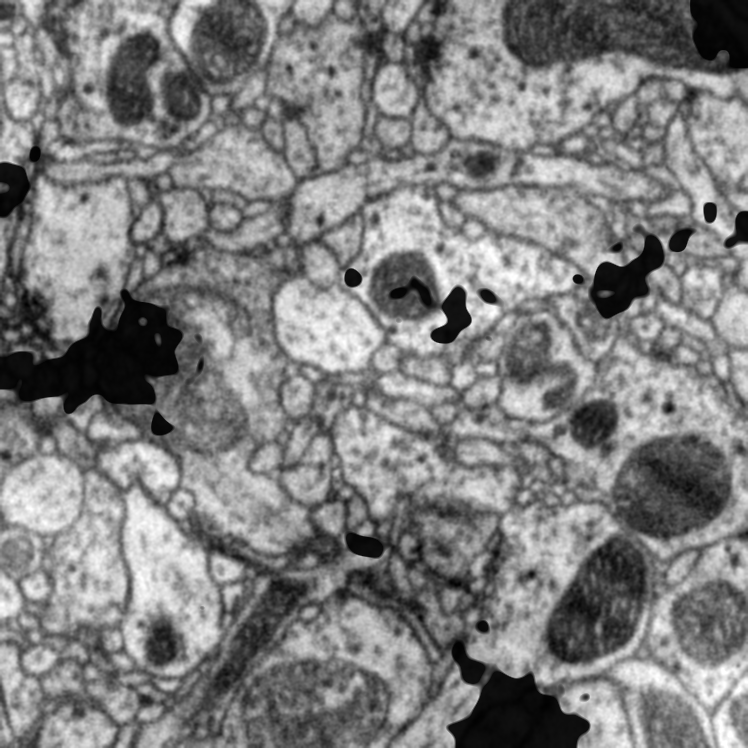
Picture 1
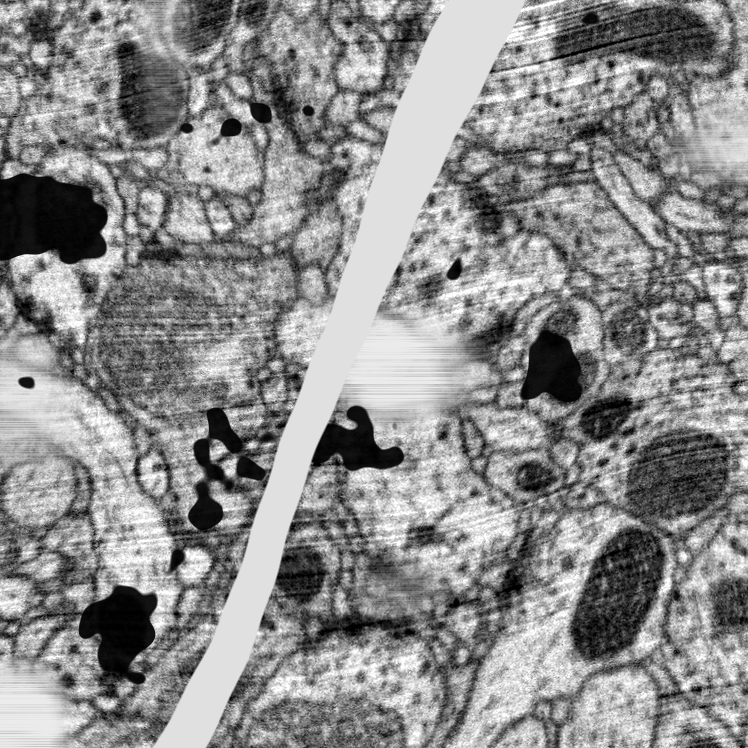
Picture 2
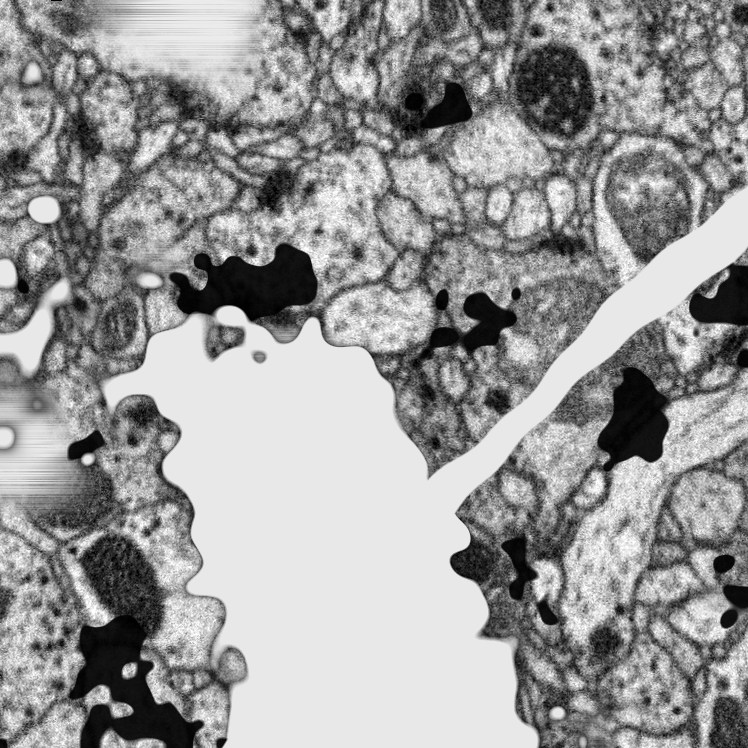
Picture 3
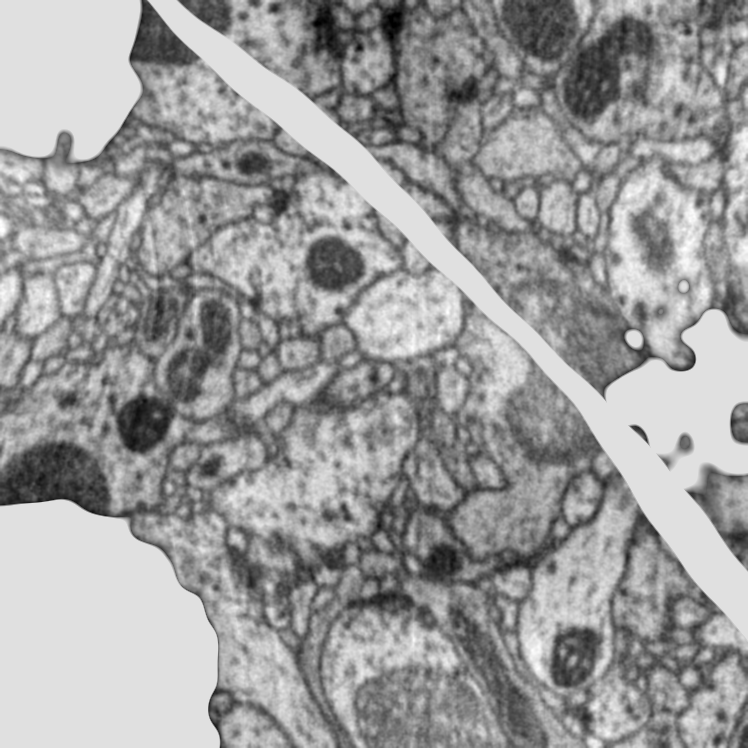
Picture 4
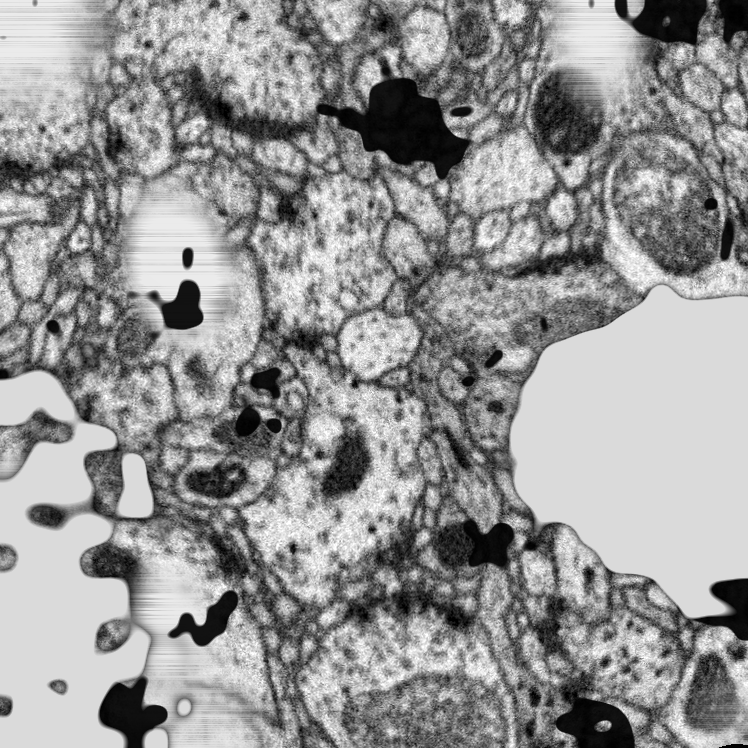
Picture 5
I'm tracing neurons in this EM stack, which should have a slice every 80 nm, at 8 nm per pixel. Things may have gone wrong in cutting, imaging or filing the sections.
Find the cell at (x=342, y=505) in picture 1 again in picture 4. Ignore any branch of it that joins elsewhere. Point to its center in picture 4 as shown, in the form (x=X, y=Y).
(x=427, y=538)

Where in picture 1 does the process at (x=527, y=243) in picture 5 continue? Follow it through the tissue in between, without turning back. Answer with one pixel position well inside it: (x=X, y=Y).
(x=185, y=216)

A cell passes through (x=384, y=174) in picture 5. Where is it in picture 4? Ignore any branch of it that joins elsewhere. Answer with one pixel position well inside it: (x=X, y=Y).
(x=459, y=149)

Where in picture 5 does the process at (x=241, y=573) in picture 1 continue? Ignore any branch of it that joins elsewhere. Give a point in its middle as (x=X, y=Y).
(x=539, y=571)

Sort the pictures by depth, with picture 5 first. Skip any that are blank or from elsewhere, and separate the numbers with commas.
5, 3, 2, 4, 1

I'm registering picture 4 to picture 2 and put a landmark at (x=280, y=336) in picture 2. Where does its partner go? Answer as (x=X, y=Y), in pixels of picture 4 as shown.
(x=452, y=315)

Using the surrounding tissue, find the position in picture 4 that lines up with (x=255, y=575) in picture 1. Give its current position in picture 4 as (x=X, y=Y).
(x=481, y=588)

